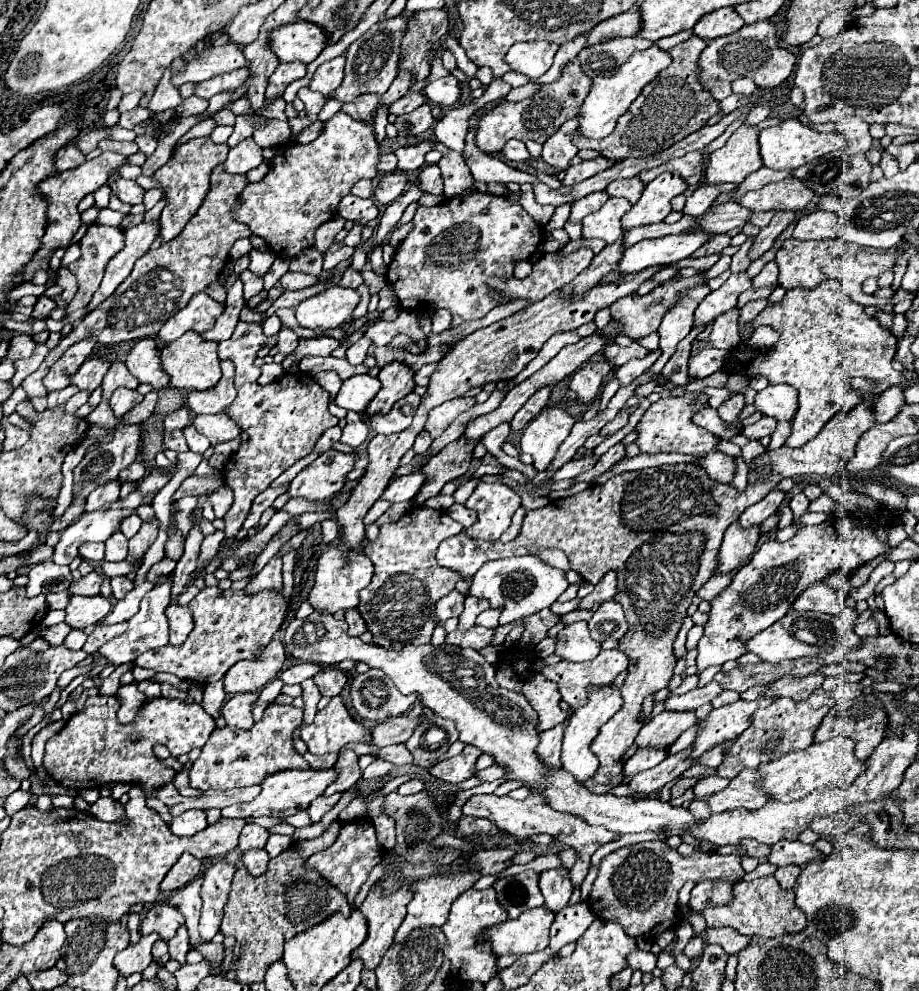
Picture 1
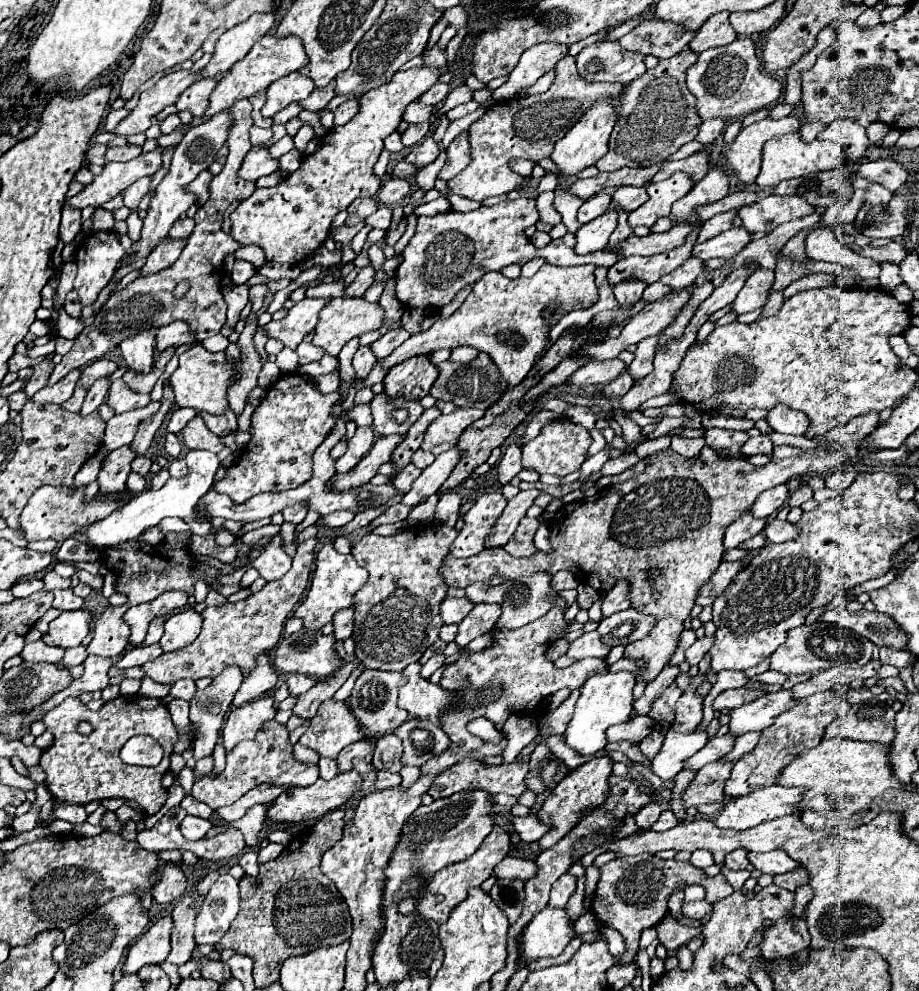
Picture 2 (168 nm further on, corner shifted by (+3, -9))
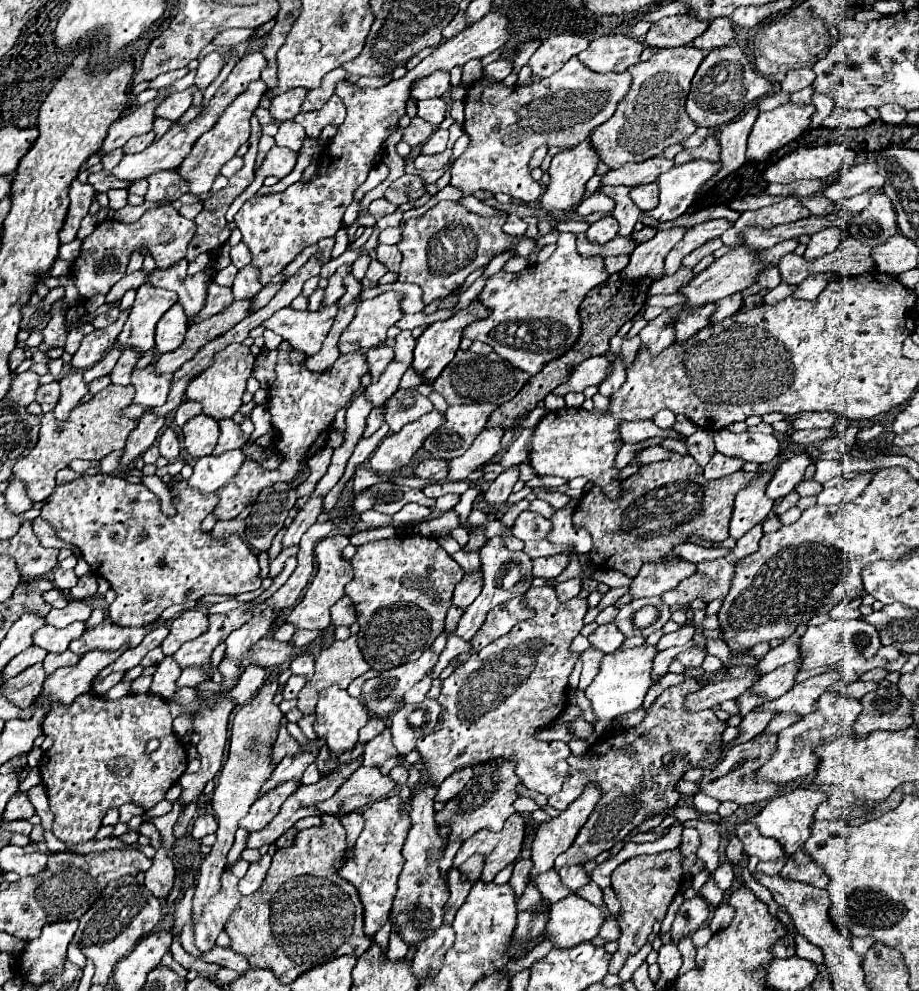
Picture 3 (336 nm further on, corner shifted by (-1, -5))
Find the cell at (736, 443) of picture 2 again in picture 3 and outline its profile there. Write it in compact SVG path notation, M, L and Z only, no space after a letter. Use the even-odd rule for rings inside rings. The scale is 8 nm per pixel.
M715 451L711 461L705 465L705 479L719 479L729 473L735 473L743 467L745 461L739 461L737 457L723 457L723 453Z

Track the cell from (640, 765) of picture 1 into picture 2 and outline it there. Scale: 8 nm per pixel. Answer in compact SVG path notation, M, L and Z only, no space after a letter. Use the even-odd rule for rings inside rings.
M653 731L649 737L645 737L641 743L639 743L639 747L641 747L641 753L645 755L645 757L655 757L655 753L661 749L661 743L663 743L663 739L665 739L665 735L661 733L661 731Z

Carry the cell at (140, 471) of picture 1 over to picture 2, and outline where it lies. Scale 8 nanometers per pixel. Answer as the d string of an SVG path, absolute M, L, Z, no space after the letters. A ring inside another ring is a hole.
M139 455L135 461L133 461L133 471L135 473L139 473L139 475L147 475L149 473L149 467L151 467L151 457L147 457L147 455Z

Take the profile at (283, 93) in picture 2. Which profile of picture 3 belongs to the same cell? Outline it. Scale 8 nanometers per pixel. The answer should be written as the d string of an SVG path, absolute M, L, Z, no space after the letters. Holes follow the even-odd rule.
M289 89L287 93L281 93L279 97L275 97L271 101L271 115L275 119L293 119L297 113L299 113L299 107L301 103L305 101L305 95L307 95L307 89Z

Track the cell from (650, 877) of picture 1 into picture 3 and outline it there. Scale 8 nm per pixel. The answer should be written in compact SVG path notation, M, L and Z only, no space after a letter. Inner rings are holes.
M679 849L673 851L663 851L657 855L639 855L615 869L611 875L611 887L621 903L621 911L617 915L617 923L621 929L619 937L619 949L611 957L609 963L609 973L619 973L625 961L635 955L645 943L647 937L655 925L655 921L661 921L665 917L665 911L679 891L681 885L681 853Z

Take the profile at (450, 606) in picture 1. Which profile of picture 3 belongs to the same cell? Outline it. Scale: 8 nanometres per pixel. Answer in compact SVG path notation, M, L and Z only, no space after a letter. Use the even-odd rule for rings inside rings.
M469 575L469 577L463 577L457 587L455 587L455 593L453 593L453 605L455 607L461 607L465 609L467 605L471 605L475 601L475 597L479 597L481 593L481 575Z

